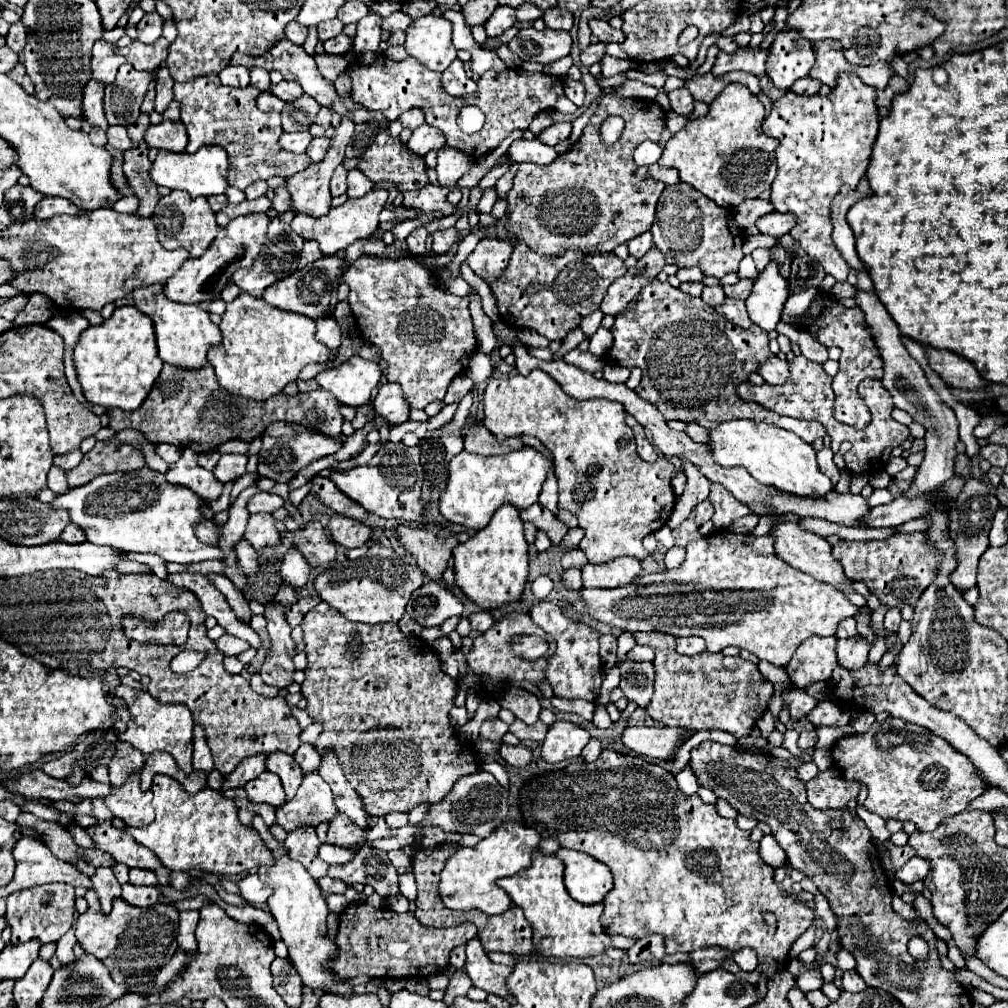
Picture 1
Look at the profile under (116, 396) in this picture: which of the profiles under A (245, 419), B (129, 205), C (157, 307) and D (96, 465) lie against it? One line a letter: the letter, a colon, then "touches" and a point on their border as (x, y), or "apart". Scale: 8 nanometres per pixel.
A: touches (144, 399)
B: apart
C: touches (153, 330)
D: apart

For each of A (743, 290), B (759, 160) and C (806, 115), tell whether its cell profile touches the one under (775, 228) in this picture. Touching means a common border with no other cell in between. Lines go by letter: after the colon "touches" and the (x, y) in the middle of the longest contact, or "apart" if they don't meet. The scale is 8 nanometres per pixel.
A: apart
B: apart
C: touches (788, 212)

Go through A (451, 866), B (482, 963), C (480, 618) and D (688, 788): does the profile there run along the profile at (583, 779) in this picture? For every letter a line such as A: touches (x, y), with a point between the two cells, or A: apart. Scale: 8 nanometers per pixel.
A: touches (532, 828)
B: apart
C: apart
D: touches (681, 790)

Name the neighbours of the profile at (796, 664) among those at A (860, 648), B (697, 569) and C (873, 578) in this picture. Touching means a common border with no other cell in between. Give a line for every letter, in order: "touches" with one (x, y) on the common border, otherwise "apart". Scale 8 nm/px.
A: touches (835, 652)
B: touches (805, 640)
C: apart

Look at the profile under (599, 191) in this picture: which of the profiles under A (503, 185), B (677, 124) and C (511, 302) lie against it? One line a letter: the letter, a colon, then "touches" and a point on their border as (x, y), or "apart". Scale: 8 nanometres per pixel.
A: touches (513, 180)
B: touches (665, 119)
C: touches (562, 252)

